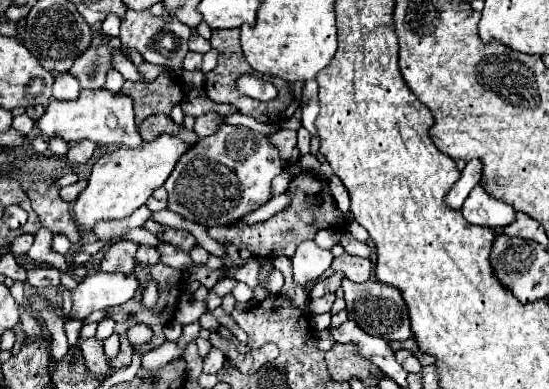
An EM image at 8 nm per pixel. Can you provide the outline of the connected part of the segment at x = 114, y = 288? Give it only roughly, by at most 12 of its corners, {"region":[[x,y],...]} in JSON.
{"region":[[95,272],[71,290],[73,320],[125,304],[137,288],[127,276]]}

